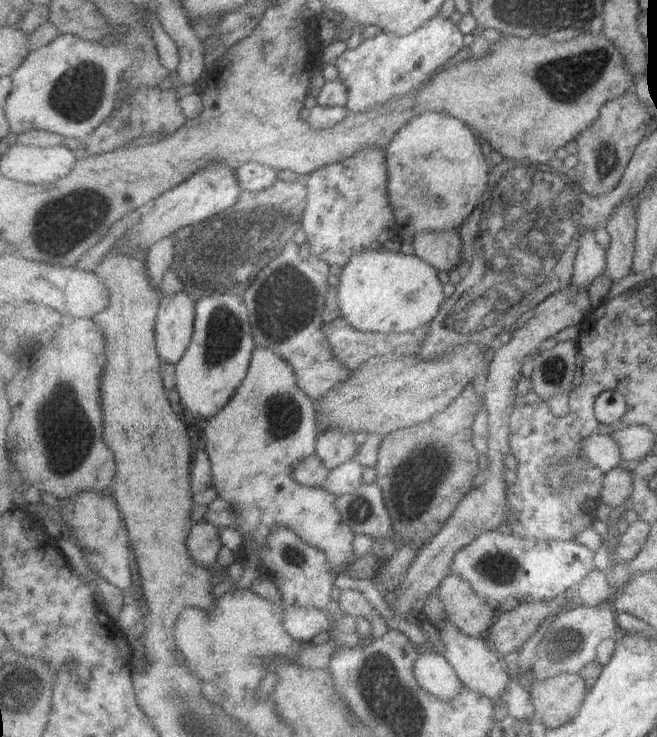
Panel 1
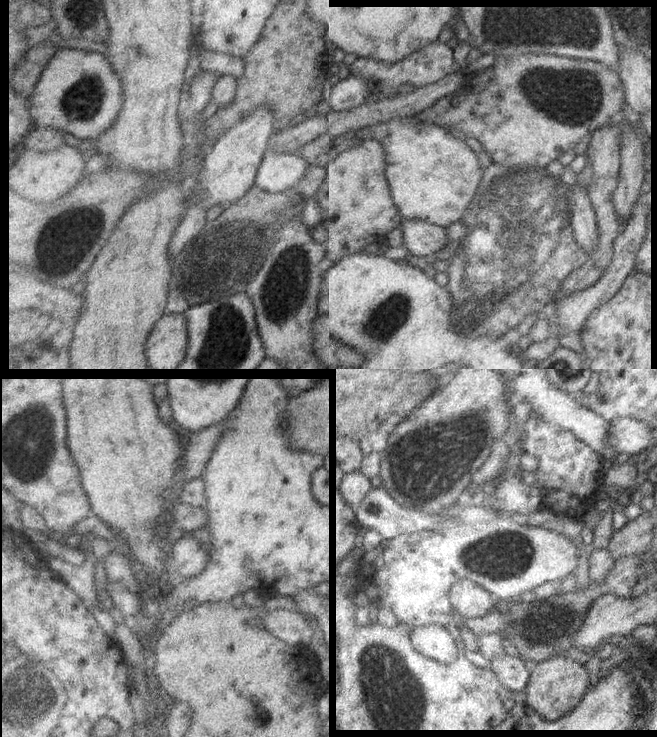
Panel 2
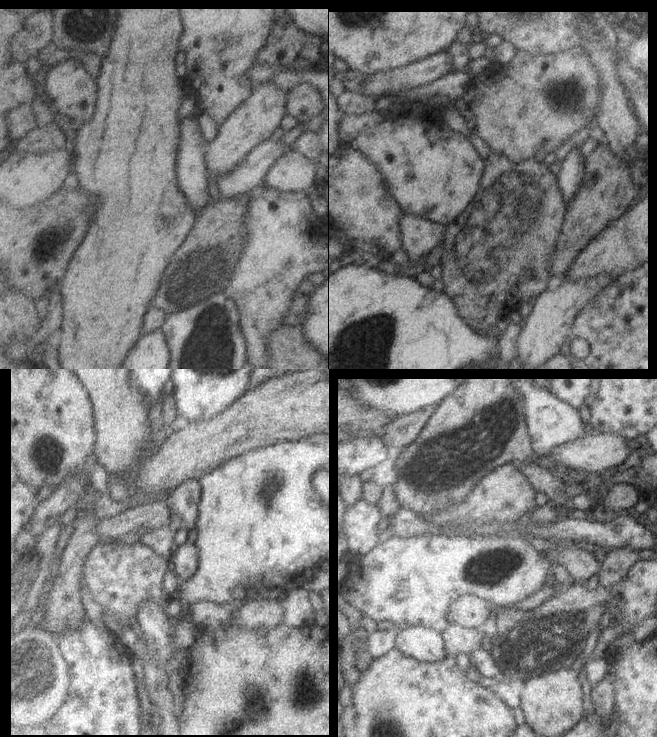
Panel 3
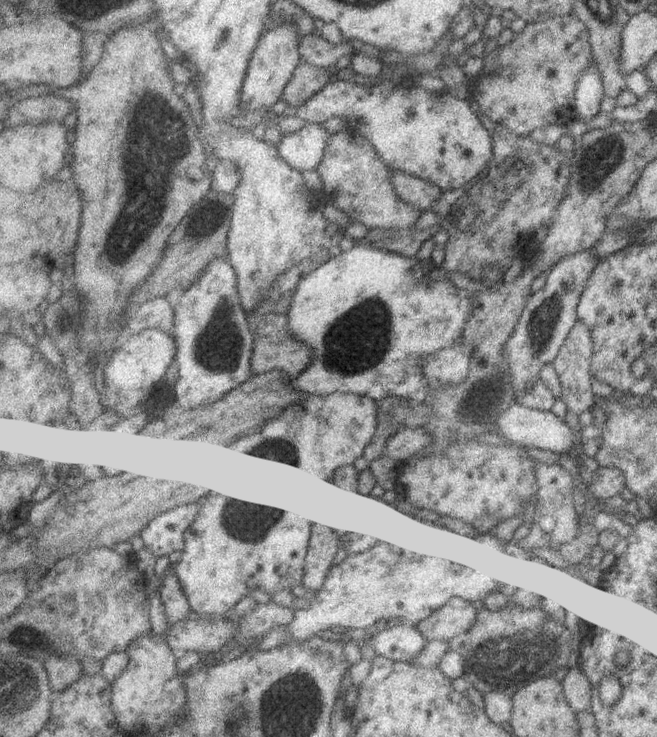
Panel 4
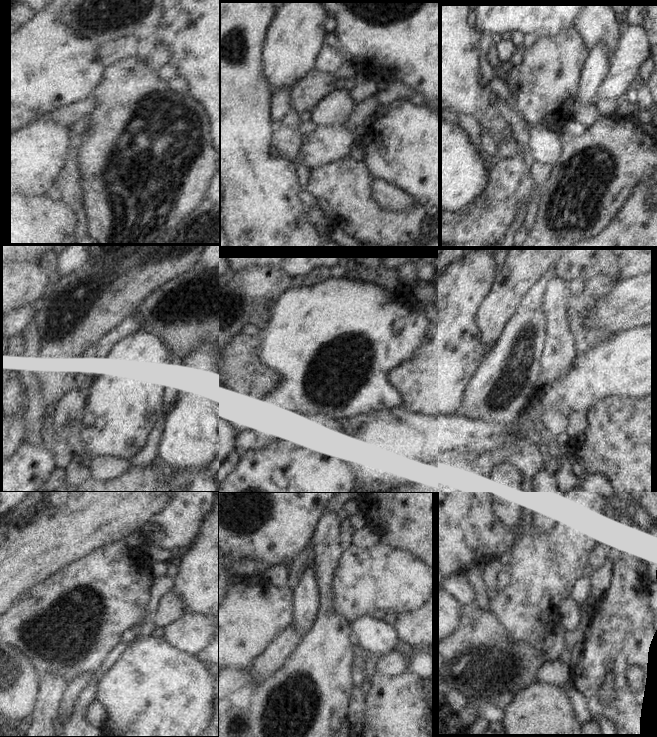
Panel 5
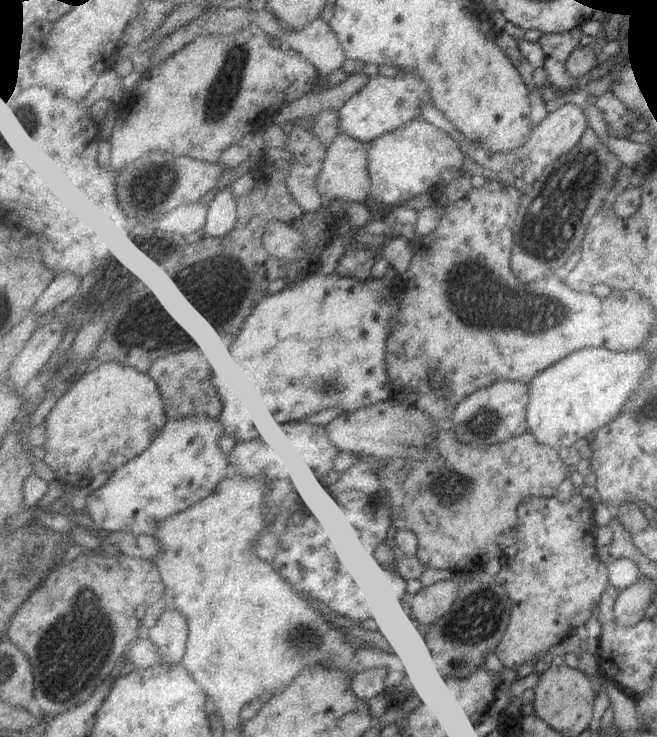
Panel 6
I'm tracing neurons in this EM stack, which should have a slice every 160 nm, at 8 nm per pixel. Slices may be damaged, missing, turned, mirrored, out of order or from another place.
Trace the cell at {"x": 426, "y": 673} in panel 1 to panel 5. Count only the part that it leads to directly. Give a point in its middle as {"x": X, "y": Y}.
{"x": 379, "y": 639}

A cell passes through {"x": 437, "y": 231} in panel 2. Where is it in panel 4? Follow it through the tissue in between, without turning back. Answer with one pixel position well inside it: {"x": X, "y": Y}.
{"x": 422, "y": 194}

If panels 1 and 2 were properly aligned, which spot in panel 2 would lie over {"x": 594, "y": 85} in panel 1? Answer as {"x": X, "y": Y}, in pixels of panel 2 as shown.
{"x": 595, "y": 94}

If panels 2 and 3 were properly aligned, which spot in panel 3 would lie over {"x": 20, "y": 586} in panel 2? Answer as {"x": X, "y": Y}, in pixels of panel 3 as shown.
{"x": 35, "y": 577}

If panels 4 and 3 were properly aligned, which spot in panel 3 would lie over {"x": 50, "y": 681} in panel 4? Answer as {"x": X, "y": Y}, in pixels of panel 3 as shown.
{"x": 62, "y": 663}

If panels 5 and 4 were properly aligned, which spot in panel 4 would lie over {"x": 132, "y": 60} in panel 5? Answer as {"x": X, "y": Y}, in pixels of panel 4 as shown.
{"x": 129, "y": 53}

